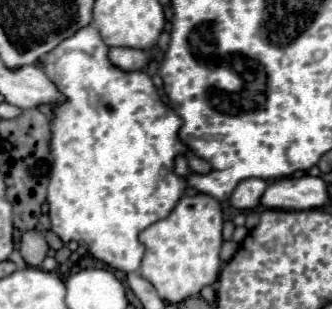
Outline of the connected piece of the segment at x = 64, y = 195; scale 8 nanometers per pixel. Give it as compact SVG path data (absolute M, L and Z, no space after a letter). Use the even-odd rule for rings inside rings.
M87 26L87 28L81 28L75 36L67 38L63 44L59 44L59 48L51 50L47 56L43 56L43 68L47 72L47 76L53 80L53 84L67 96L65 104L61 106L53 106L55 110L55 116L51 120L51 132L53 132L53 138L51 138L51 154L53 154L53 172L51 172L51 182L49 182L49 190L47 190L47 202L49 202L49 218L51 218L51 224L53 224L53 232L67 244L69 240L77 240L77 242L83 242L89 246L89 252L93 258L109 264L111 268L115 270L121 270L121 272L137 272L139 270L139 264L141 264L141 258L145 254L145 246L139 242L139 232L145 230L147 226L151 226L153 222L165 218L171 208L179 202L179 198L183 196L185 188L187 188L187 182L179 176L175 176L173 172L173 166L175 166L175 158L177 154L187 154L189 158L189 168L193 172L199 172L199 174L207 174L211 170L211 166L203 160L199 160L197 156L193 156L187 146L179 140L179 126L181 126L181 118L169 108L165 106L161 100L159 100L159 94L157 94L157 88L153 86L149 74L145 72L123 72L119 68L115 68L109 60L107 60L107 52L109 52L109 46L101 40L99 32L93 28L93 26Z

